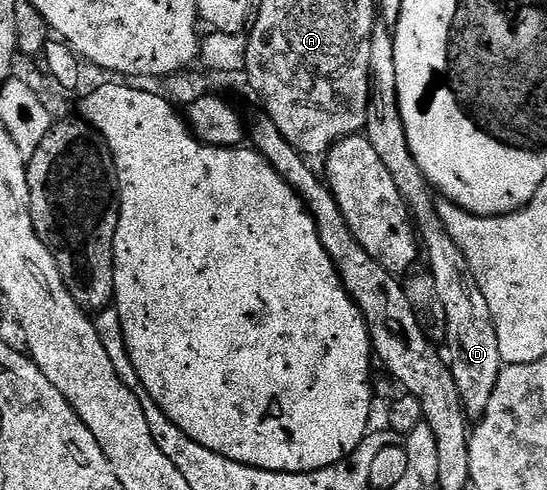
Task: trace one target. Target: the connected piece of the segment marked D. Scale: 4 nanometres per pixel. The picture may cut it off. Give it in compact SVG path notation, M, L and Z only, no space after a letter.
M382 27L375 28L372 39L371 62L369 63L369 111L366 116L366 127L364 136L376 150L376 155L384 162L392 181L397 190L400 191L401 198L410 211L411 220L415 223L415 230L419 236L419 242L423 249L425 258L428 257L430 269L428 275L433 279L434 296L444 307L446 316L446 339L444 342L445 352L448 354L448 364L452 371L452 379L456 379L456 387L460 391L462 406L467 418L476 423L488 411L488 399L492 399L492 391L496 391L496 379L500 375L503 361L500 355L499 340L496 333L496 324L493 322L492 312L489 311L487 300L484 299L484 291L480 291L480 283L476 283L476 277L472 274L472 269L468 261L464 259L463 253L452 237L444 229L444 223L440 222L436 212L436 197L429 181L420 171L419 164L408 147L407 132L404 130L403 116L399 109L399 91L396 88L396 51L394 50L394 34L382 30Z

